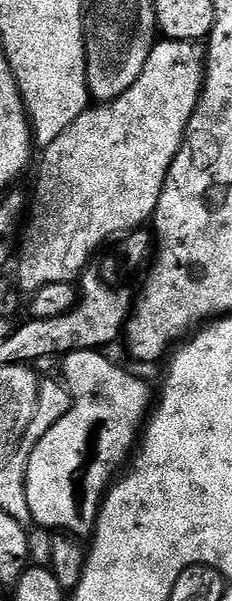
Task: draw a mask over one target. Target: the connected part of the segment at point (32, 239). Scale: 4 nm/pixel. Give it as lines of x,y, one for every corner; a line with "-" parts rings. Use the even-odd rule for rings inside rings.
163,38
161,41
155,42
152,53
148,53
148,61
144,65
144,73
140,73
140,77
130,89
125,91
120,97
116,97
111,103
99,103
91,106
80,117
76,117
76,121
72,121
72,125
68,125
68,129
64,129
64,133
60,133
60,137
56,137
56,141
52,141
52,145
44,148
41,152
42,164
38,167
38,184
34,187
34,204
31,207
29,204
28,218
25,220
24,230
20,235
20,246
16,251
18,275
22,278
22,287
26,290
26,293
36,292
44,285
56,285
57,283
69,283
77,280
81,276
83,269
85,269
86,264
95,258
96,252
99,250
97,247
101,243
106,243
109,239
114,238
117,240
119,237
141,228
145,224
142,222
145,219
147,222
153,216
156,205
160,201
162,186
168,177
168,169
180,149
186,126
198,104
198,98
202,92
203,78
203,48
194,41
185,43
179,39

